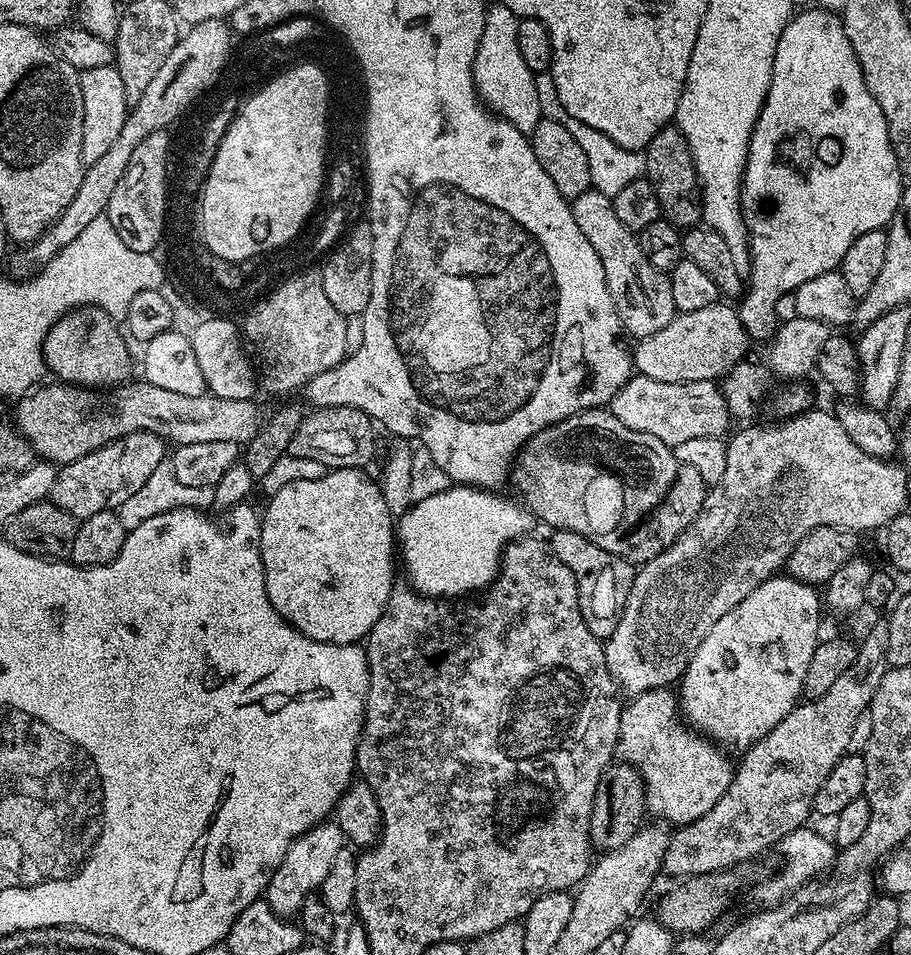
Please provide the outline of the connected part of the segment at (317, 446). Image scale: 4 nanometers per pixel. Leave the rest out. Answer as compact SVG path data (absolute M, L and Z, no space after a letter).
M334 406L333 408L317 408L305 415L297 433L289 444L287 455L298 458L310 458L314 462L323 464L325 469L334 468L362 468L367 469L368 463L376 456L377 425L366 413L350 406Z

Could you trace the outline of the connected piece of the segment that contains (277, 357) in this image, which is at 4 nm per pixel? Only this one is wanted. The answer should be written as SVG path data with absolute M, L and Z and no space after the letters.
M301 276L300 280L286 284L268 303L261 304L248 322L248 335L257 347L261 364L256 367L258 384L268 392L292 392L303 389L315 376L337 368L349 355L346 346L346 318L324 297L324 291L316 276Z

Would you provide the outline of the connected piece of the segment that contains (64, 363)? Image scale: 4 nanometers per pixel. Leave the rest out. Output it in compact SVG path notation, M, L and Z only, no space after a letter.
M95 306L74 308L66 313L46 334L44 339L44 367L51 375L52 372L56 375L53 377L57 381L79 386L84 390L108 387L108 389L111 389L113 386L119 386L129 379L128 371L132 368L132 356L128 353L127 343L129 344L129 341L122 331L121 325L112 320L110 314L106 314L104 308Z

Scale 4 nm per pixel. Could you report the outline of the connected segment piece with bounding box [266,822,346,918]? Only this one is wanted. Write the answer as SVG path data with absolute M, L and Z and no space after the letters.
M335 822L316 824L310 830L306 830L292 842L290 850L286 850L286 858L282 858L282 866L274 870L266 893L268 905L280 916L295 917L306 902L306 898L319 890L322 882L326 882L326 874L330 871L334 858L338 858L338 854L345 846L342 830Z

